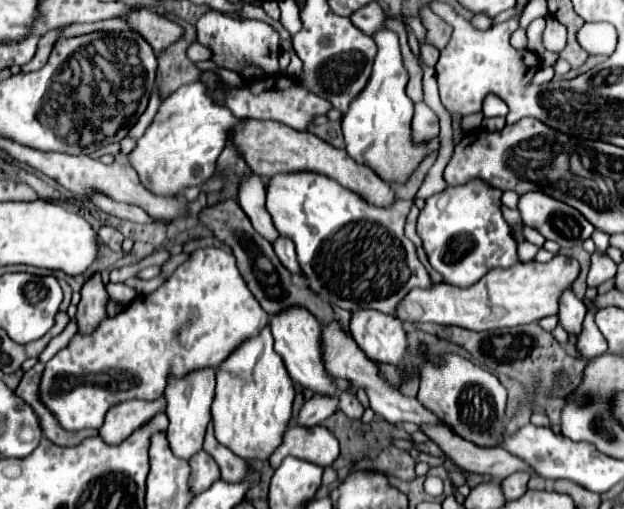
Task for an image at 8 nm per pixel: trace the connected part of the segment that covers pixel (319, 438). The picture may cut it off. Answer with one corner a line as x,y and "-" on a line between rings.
323,425
289,427
283,435
283,443
269,457
271,467
277,469
287,455
327,467
339,457
339,441

